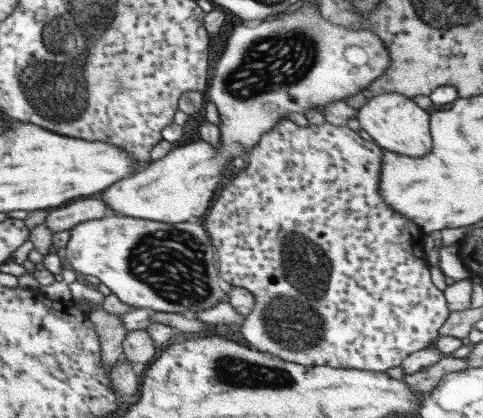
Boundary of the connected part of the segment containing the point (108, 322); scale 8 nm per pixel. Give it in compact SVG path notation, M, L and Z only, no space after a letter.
M102 306L94 307L86 315L94 323L98 333L101 344L100 358L103 367L108 371L122 358L122 342L129 330L126 330L121 315L108 313Z

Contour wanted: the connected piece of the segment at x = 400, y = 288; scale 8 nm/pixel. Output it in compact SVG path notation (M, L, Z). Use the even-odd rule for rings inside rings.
M280 119L277 125L265 135L262 136L260 143L252 149L246 165L241 169L240 173L236 178L232 178L232 182L222 190L220 197L211 203L210 210L205 218L202 220L207 230L207 234L210 236L212 244L216 247L219 254L219 275L221 276L224 283L230 284L231 287L242 287L247 291L250 291L255 296L255 305L253 311L245 315L246 320L242 323L241 333L244 338L249 342L250 346L255 351L266 352L273 356L278 356L278 359L286 362L296 362L301 364L303 367L321 367L329 366L332 368L347 368L347 369L358 369L367 370L374 372L385 372L394 368L394 366L400 366L410 354L427 348L427 346L439 336L439 328L445 323L445 320L449 317L449 310L447 307L447 300L445 294L440 291L432 280L430 279L430 267L427 261L426 253L424 252L424 239L427 237L426 234L420 227L418 227L412 220L406 220L402 214L390 210L387 204L383 201L382 195L380 194L379 184L382 170L382 149L375 144L375 142L364 140L358 135L358 132L352 131L348 126L338 126L325 122L322 125L310 124L308 127L300 127L290 119Z

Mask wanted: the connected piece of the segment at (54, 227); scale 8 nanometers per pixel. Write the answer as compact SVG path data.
M88 198L74 201L64 208L55 208L48 214L44 226L54 234L60 231L68 231L82 222L102 219L114 214L116 213L110 211L104 201Z

